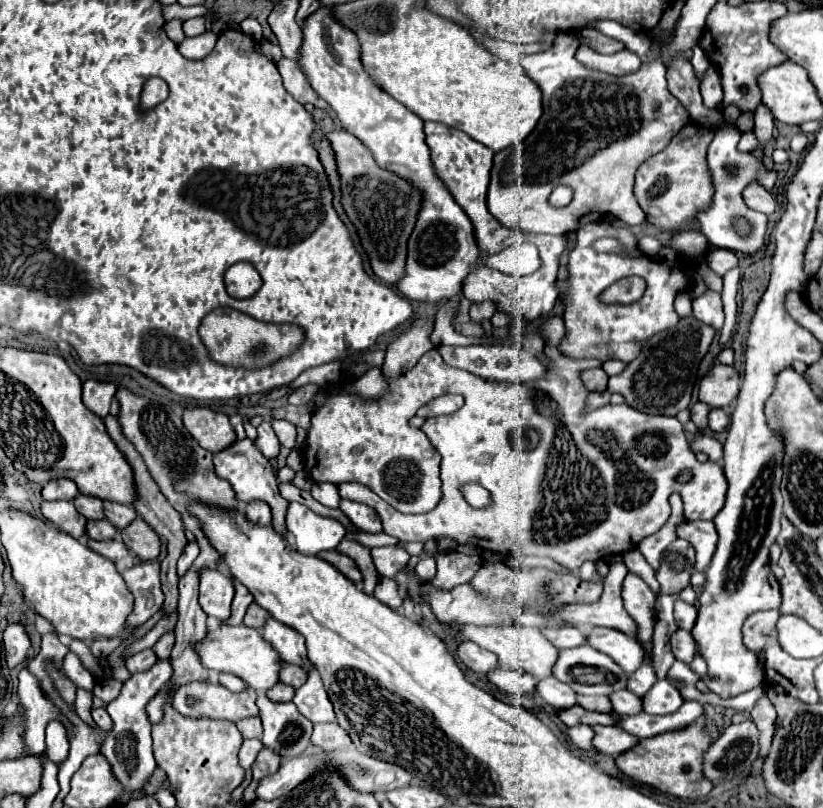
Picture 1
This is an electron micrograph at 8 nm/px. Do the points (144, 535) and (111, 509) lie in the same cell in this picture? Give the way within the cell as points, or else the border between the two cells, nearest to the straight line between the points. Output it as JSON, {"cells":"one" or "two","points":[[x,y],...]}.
{"cells":"two","points":[[121,533],[121,531],[123,531],[123,529],[125,529],[127,525],[130,525],[136,519],[136,516],[138,516]]}

